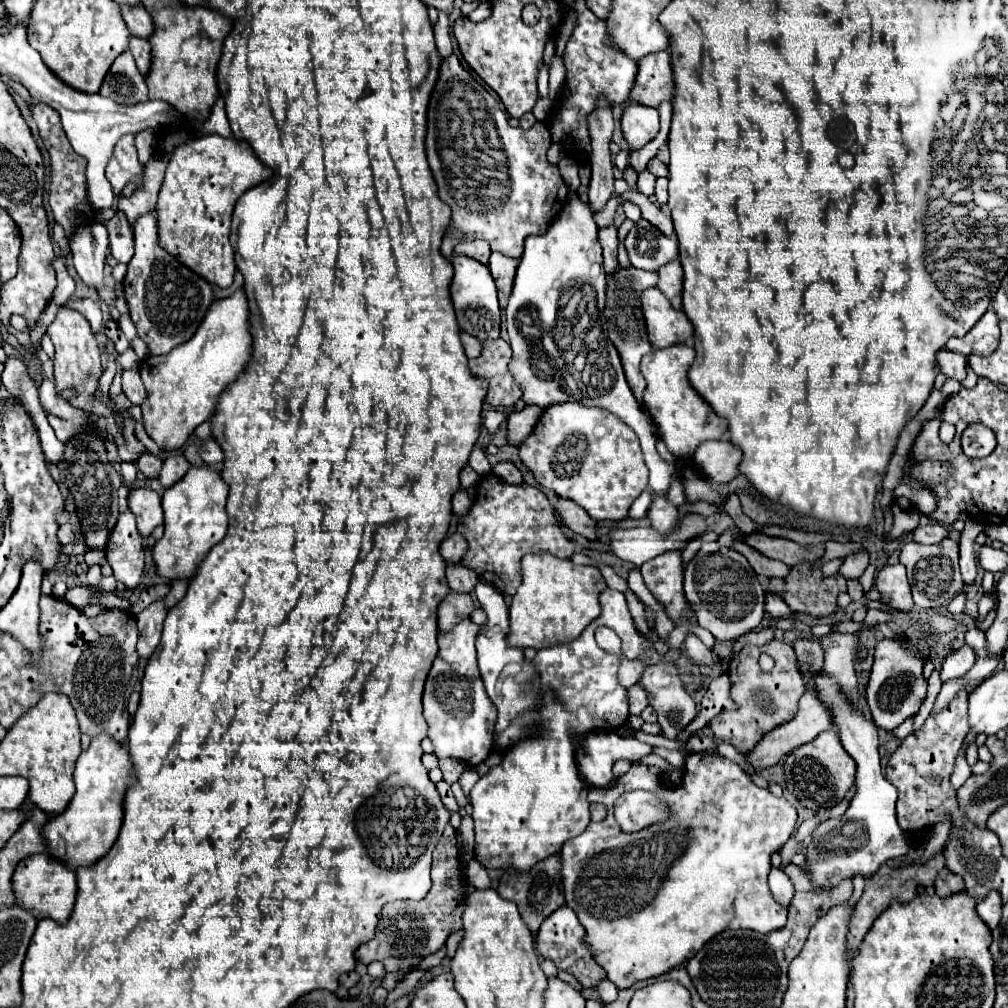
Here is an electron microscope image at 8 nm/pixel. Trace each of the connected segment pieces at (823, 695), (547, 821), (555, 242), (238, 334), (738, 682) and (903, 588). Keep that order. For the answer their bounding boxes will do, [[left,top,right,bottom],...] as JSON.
[[805,672,909,886],[469,588,645,872],[507,194,719,502],[141,288,253,448],[709,640,805,754],[875,564,913,612]]

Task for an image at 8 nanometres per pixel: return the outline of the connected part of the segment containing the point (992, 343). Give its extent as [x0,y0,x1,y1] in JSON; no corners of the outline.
[945,310,999,356]

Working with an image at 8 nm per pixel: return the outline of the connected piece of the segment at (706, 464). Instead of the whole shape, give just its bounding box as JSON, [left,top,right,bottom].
[693,440,743,484]

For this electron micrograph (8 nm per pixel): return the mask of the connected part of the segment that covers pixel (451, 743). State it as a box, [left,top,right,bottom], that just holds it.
[423,618,497,766]

